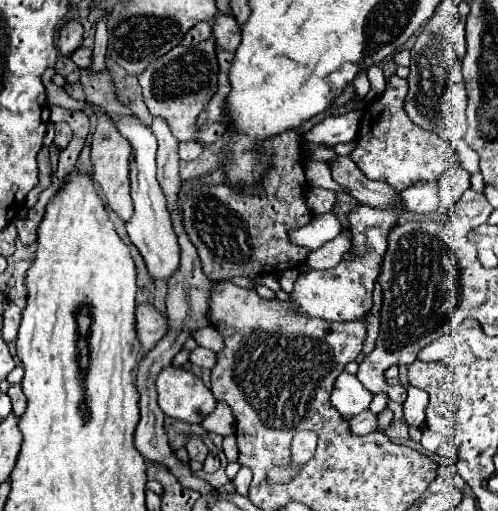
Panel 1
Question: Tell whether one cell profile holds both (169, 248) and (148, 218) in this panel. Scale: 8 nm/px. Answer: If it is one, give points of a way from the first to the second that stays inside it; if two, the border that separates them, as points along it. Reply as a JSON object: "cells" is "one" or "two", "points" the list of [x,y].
{"cells":"one","points":[[155,235]]}

